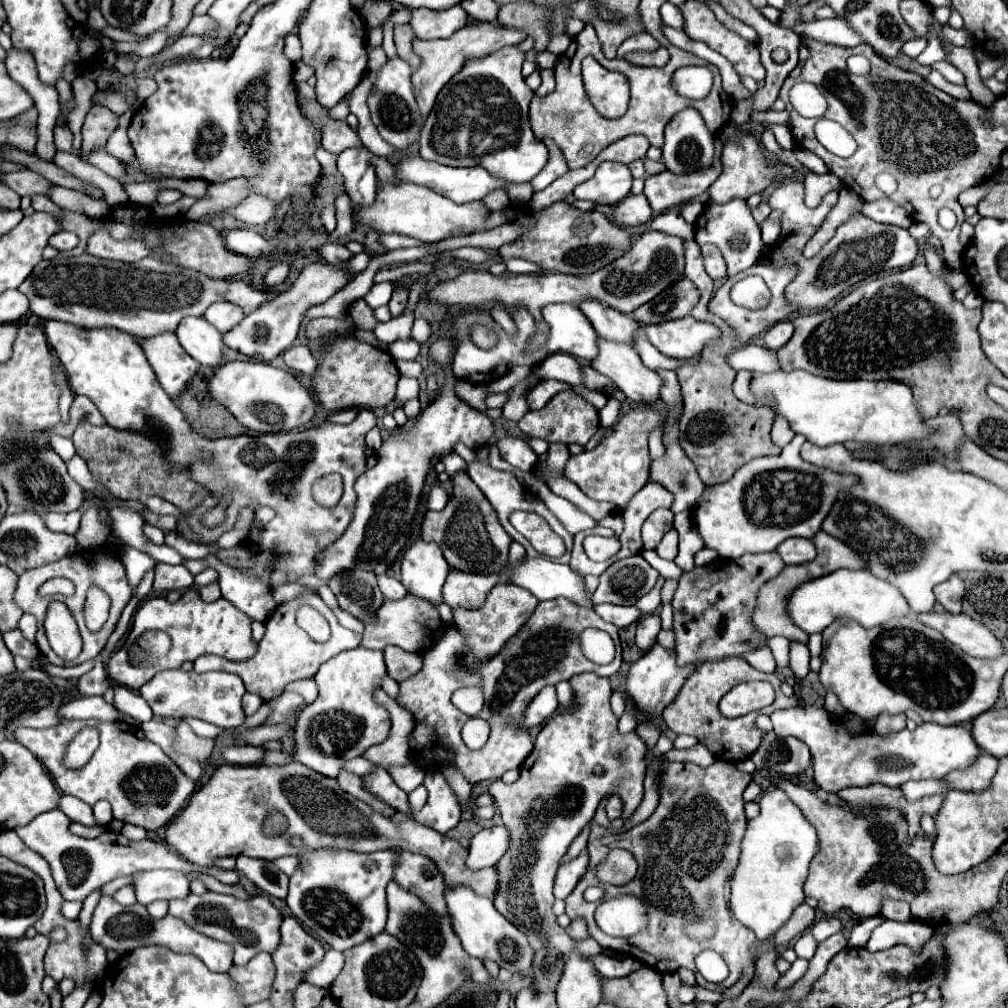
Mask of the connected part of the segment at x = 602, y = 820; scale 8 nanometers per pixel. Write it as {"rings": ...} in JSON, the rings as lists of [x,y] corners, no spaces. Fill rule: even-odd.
{"rings":[[[606,796],[605,798],[603,798],[603,800],[601,800],[595,815],[593,817],[593,821],[597,824],[599,824],[600,826],[603,826],[604,828],[609,828],[611,822],[608,820],[606,812],[605,812],[605,806],[607,804],[607,800],[610,798],[611,796]]]}

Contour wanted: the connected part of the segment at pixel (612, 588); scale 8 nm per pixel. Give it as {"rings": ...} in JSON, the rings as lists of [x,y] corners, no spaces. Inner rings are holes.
{"rings":[[[639,554],[617,560],[599,576],[593,602],[631,606],[655,586],[657,578],[659,572],[651,568]]]}

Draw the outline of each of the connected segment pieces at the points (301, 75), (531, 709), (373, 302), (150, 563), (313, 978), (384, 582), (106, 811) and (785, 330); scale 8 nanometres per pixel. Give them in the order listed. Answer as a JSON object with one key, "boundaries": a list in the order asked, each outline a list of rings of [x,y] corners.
{"boundaries":[[[[301,61],[296,62],[294,67],[294,82],[306,82],[311,76],[314,75],[314,70],[310,66],[303,64]]],[[[545,686],[531,700],[531,704],[527,706],[527,714],[525,714],[525,726],[533,728],[545,722],[545,718],[553,716],[557,710],[557,696],[555,696],[555,686]]],[[[393,282],[373,284],[373,288],[365,294],[365,302],[367,302],[371,308],[381,306],[381,304],[387,304],[389,298],[391,298],[391,292],[393,292]]],[[[123,548],[121,556],[123,556],[123,564],[127,568],[127,578],[129,578],[131,586],[133,586],[133,590],[137,588],[143,574],[157,564],[157,561],[151,556],[145,556],[143,552],[137,552],[135,548]]],[[[328,950],[319,964],[315,964],[313,968],[309,968],[309,972],[305,972],[303,982],[309,982],[319,988],[329,988],[333,984],[333,980],[339,976],[343,962],[345,960],[343,960],[341,952]]],[[[387,574],[377,576],[377,582],[379,582],[379,588],[381,588],[385,598],[393,598],[395,600],[395,598],[403,598],[407,594],[405,586],[399,580],[395,580],[395,578],[387,576]]],[[[97,802],[97,804],[93,806],[93,812],[95,812],[97,822],[103,826],[108,825],[113,819],[112,809],[109,802]]],[[[783,320],[783,322],[773,324],[769,330],[765,330],[763,340],[765,340],[767,348],[777,350],[791,338],[791,334],[793,334],[793,324],[789,320]]]]}

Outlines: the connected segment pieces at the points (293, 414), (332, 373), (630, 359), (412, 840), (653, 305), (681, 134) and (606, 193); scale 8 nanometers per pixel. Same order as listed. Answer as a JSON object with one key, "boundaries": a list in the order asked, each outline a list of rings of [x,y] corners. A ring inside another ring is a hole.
{"boundaries":[[[[225,362],[215,368],[215,374],[207,380],[209,396],[223,404],[245,428],[255,432],[283,432],[295,426],[305,426],[315,412],[315,396],[303,388],[287,370],[273,368],[263,362]]],[[[339,334],[325,340],[323,360],[311,376],[311,390],[315,392],[319,406],[325,410],[375,410],[393,402],[397,380],[399,370],[395,368],[395,360],[389,352],[361,342],[353,334]]],[[[599,338],[597,340],[597,356],[591,360],[591,366],[593,370],[601,372],[603,376],[611,378],[613,384],[627,396],[631,398],[633,402],[637,404],[649,404],[649,402],[655,402],[657,396],[659,396],[659,390],[663,386],[663,380],[657,376],[655,370],[649,370],[647,366],[641,364],[641,358],[639,354],[629,346],[629,344],[621,344],[621,342],[613,342],[613,340],[605,340],[605,338]]],[[[299,762],[285,764],[285,766],[267,766],[267,764],[261,764],[261,766],[223,764],[223,766],[219,766],[215,770],[215,774],[211,776],[211,780],[189,798],[189,802],[181,810],[181,814],[171,820],[165,840],[185,860],[195,862],[199,866],[211,866],[215,858],[223,858],[223,856],[241,856],[243,854],[249,858],[263,858],[263,860],[291,856],[295,850],[287,844],[289,836],[301,836],[305,848],[337,848],[337,850],[355,850],[355,852],[375,852],[375,850],[387,850],[387,848],[409,850],[413,854],[429,856],[429,860],[433,860],[437,864],[437,868],[441,868],[441,874],[445,874],[445,884],[449,884],[449,886],[465,884],[487,898],[493,898],[493,894],[497,890],[495,868],[469,870],[465,866],[467,848],[463,848],[457,840],[451,840],[451,838],[447,838],[427,826],[421,826],[413,820],[393,822],[391,818],[373,810],[363,800],[357,800],[357,798],[349,796],[347,792],[343,792],[333,778],[321,776]],[[273,812],[281,812],[287,820],[287,830],[279,836],[267,836],[263,832],[265,818]]],[[[681,278],[673,286],[669,286],[665,292],[661,292],[641,308],[637,308],[633,316],[641,324],[659,324],[667,320],[685,318],[695,304],[697,304],[695,284],[687,278]]],[[[685,108],[671,118],[665,126],[665,144],[663,144],[663,158],[661,162],[673,174],[689,174],[703,168],[709,168],[715,158],[715,134],[705,128],[701,114],[695,108]]],[[[603,162],[595,176],[579,184],[573,194],[579,200],[593,200],[603,206],[613,206],[623,200],[631,190],[631,172],[621,162]]]]}

